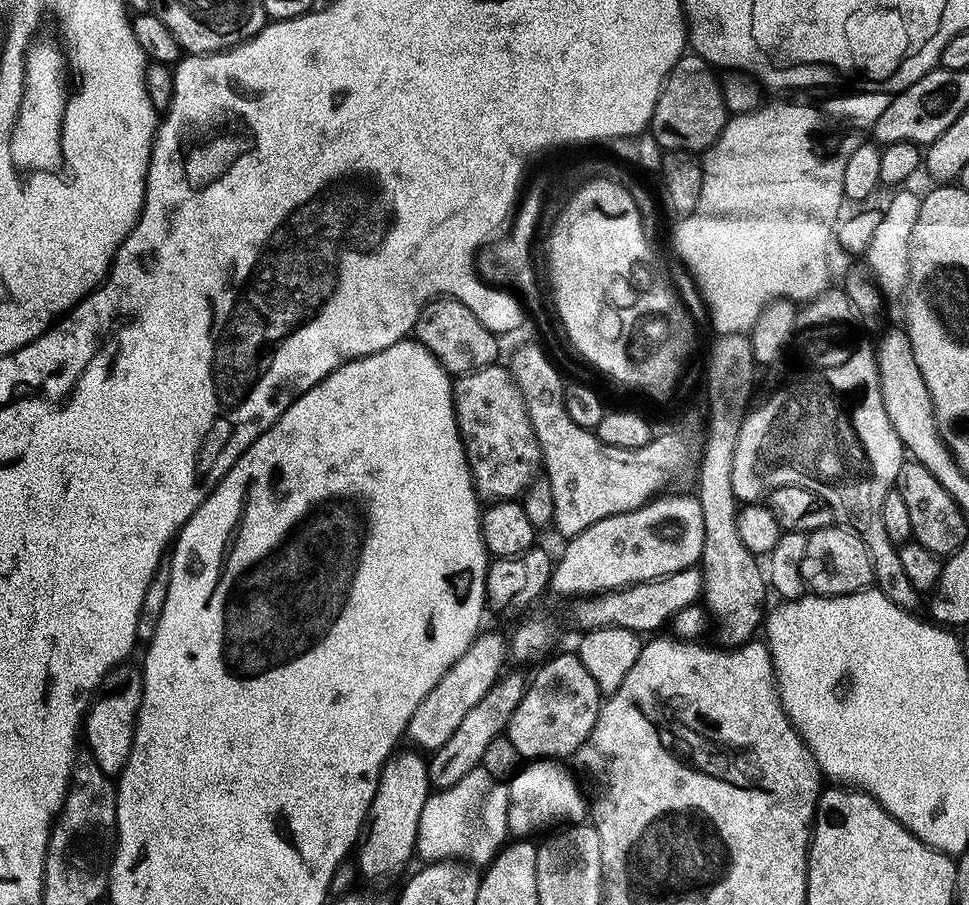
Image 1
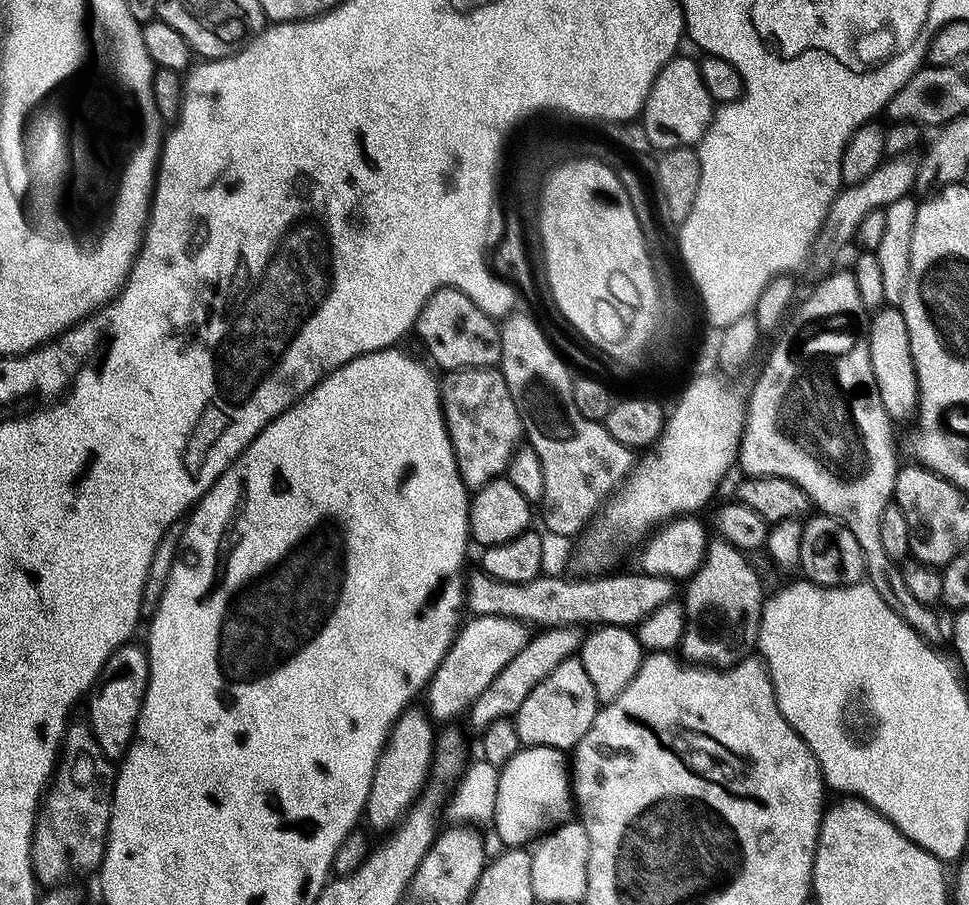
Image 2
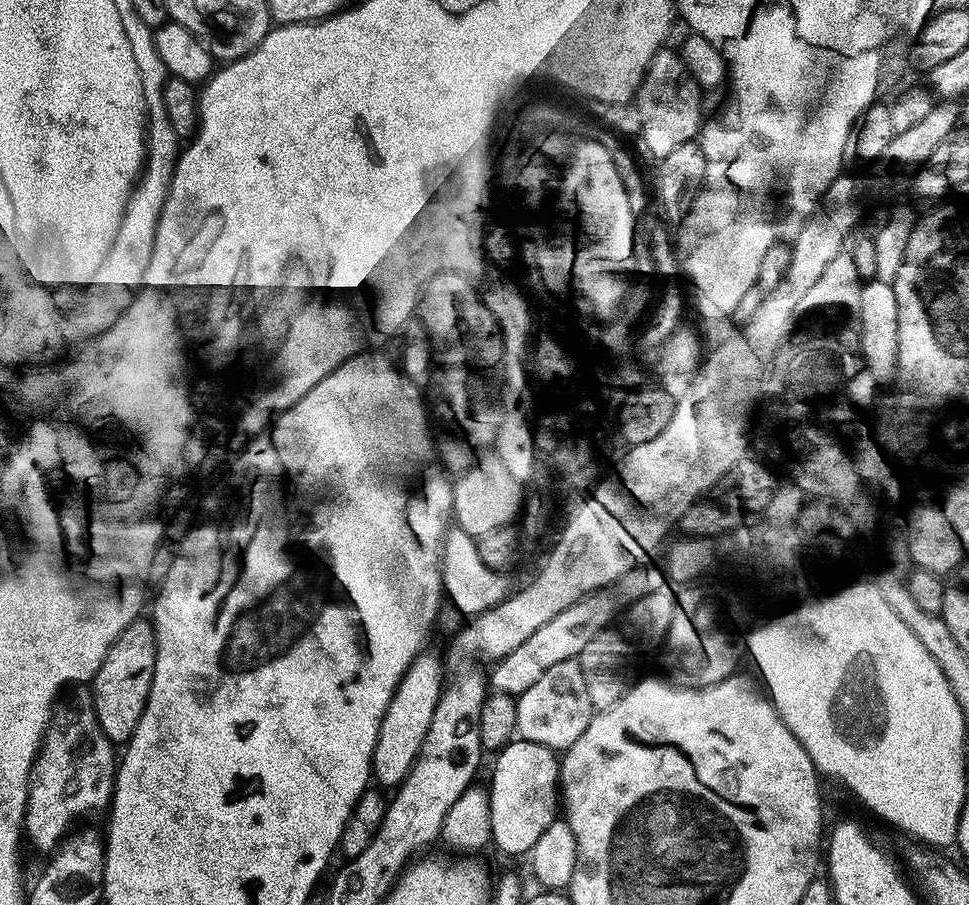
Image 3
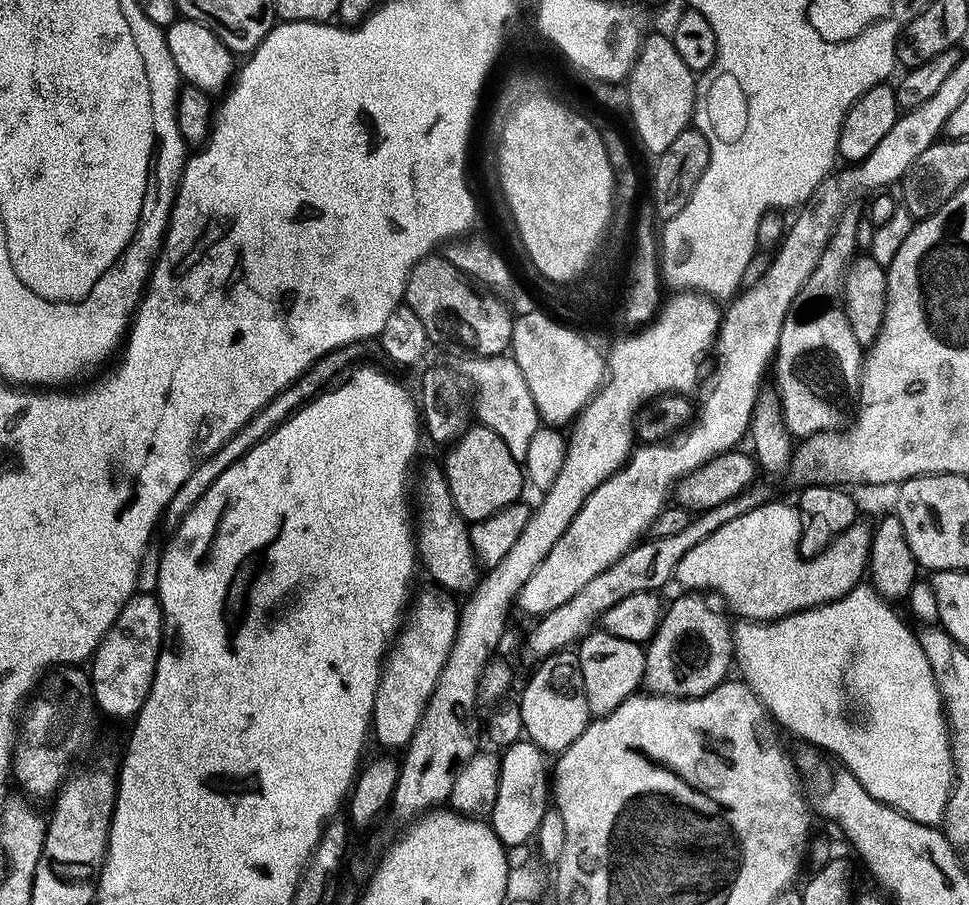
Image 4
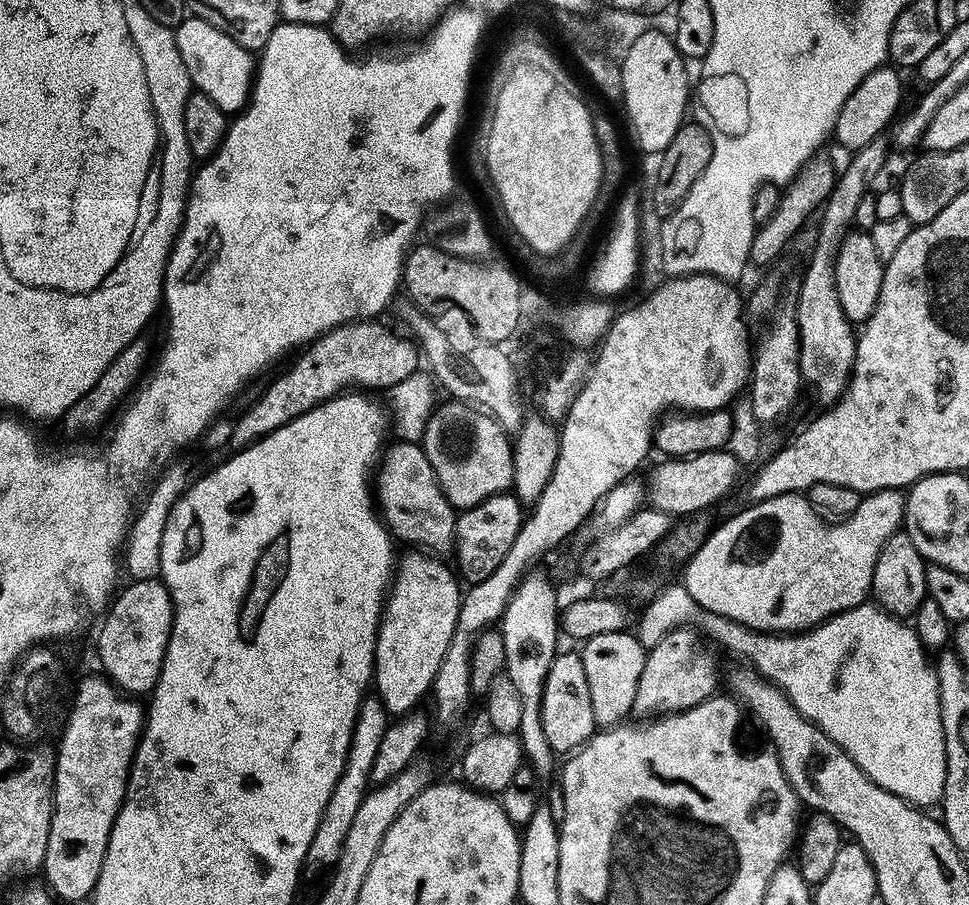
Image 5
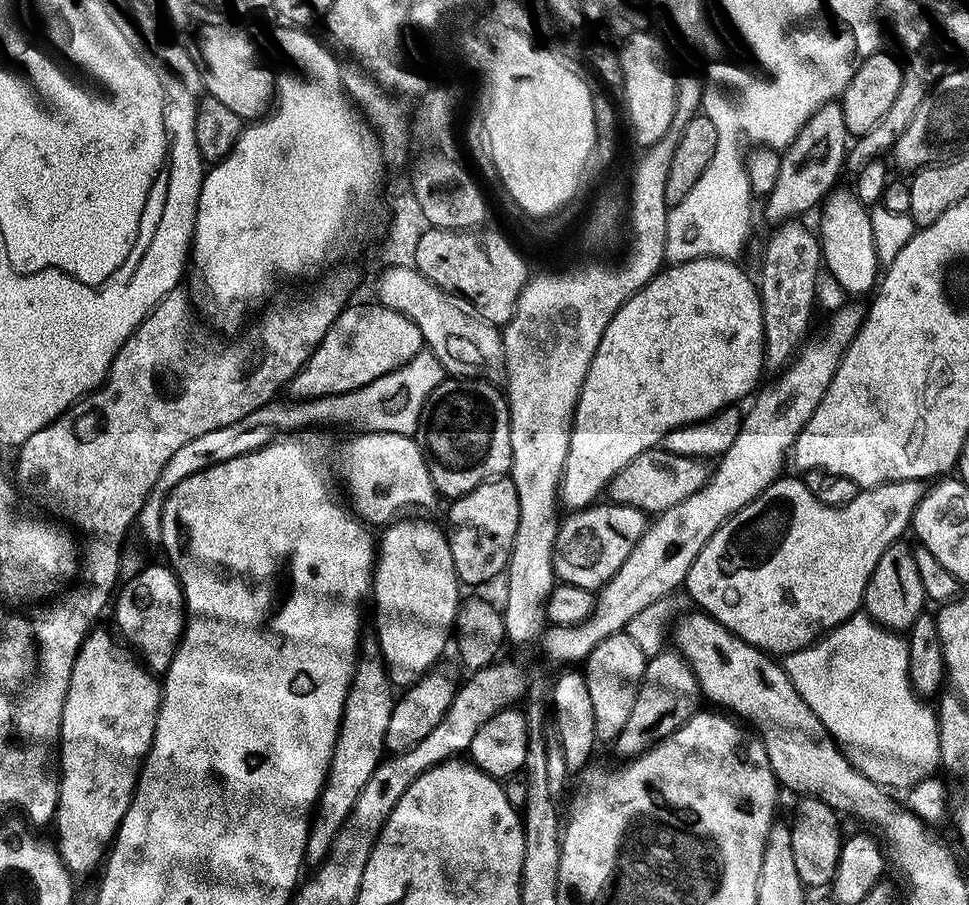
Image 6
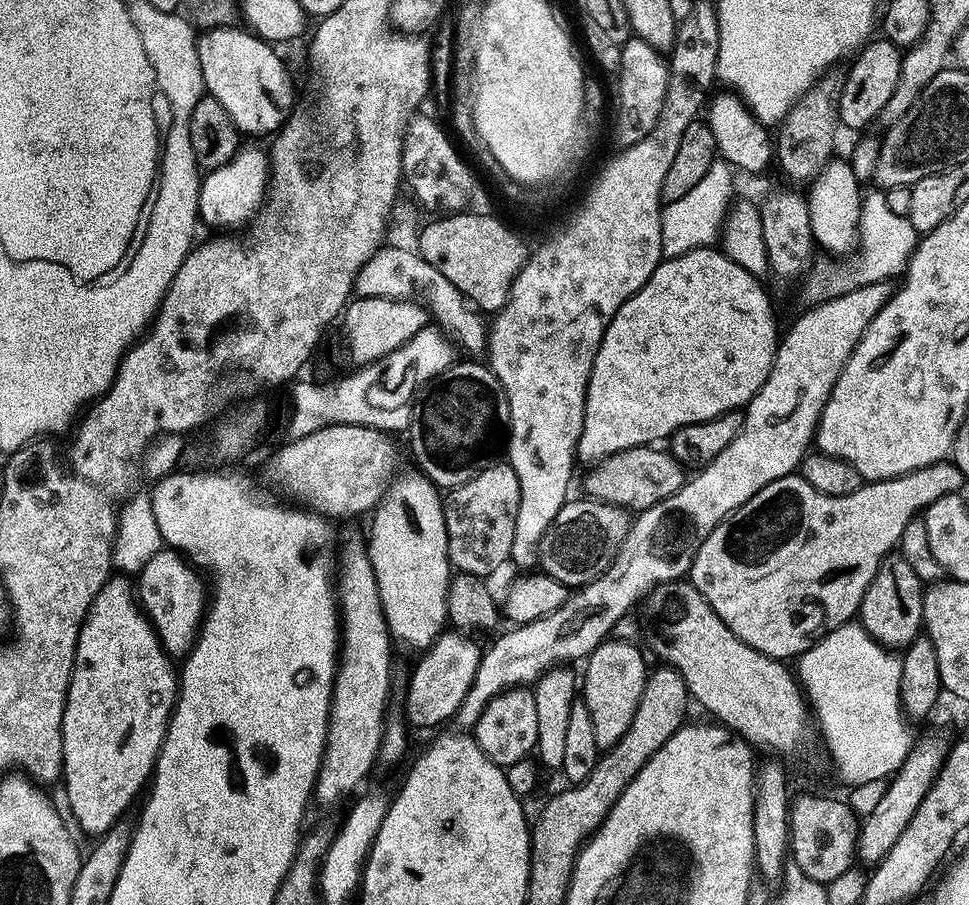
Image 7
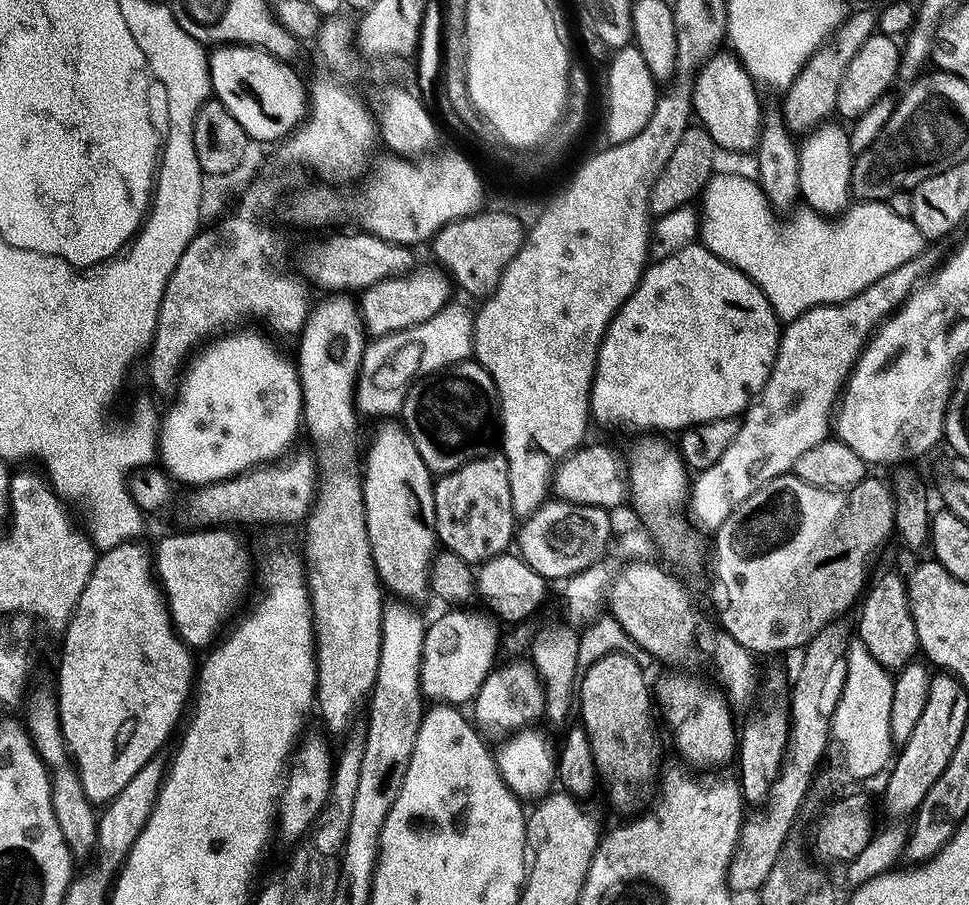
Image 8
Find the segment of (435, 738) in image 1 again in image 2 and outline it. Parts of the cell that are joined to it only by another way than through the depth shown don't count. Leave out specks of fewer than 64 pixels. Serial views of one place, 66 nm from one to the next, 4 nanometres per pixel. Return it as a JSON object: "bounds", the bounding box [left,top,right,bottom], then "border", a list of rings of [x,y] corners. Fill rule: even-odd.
{"bounds":[426,616,530,722],"border":[[[472,616],[459,625],[456,636],[448,648],[448,655],[436,667],[436,676],[444,679],[440,692],[439,679],[433,678],[426,685],[428,704],[426,711],[433,721],[448,722],[451,716],[471,709],[472,704],[494,682],[494,678],[530,639],[530,628],[525,621],[510,616]],[[468,620],[468,621],[467,621]],[[529,631],[529,632],[528,632]],[[460,656],[460,660],[452,660]]]}

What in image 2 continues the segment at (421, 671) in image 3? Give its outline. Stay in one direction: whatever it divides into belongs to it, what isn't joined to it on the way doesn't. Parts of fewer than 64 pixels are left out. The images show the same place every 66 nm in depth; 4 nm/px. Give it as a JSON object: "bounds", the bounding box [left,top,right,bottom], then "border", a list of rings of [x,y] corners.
{"bounds":[364,706,434,834],"border":[[[409,706],[404,709],[388,731],[388,741],[380,751],[374,766],[374,778],[370,782],[370,794],[364,807],[366,824],[379,834],[387,833],[404,819],[408,809],[430,780],[430,767],[434,751],[434,727],[423,707]]]}

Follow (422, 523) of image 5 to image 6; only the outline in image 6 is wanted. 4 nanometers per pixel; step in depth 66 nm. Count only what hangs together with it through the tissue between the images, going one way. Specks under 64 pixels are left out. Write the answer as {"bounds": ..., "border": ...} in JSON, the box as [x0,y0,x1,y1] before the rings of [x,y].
{"bounds":[344,432,438,526],"border":[[[389,432],[359,433],[348,444],[348,453],[344,456],[344,488],[348,491],[347,503],[351,511],[369,526],[387,526],[393,520],[403,517],[407,508],[432,508],[438,501],[438,493],[430,478],[430,470],[426,466],[426,458],[422,454],[420,444],[406,434],[390,434]]]}

